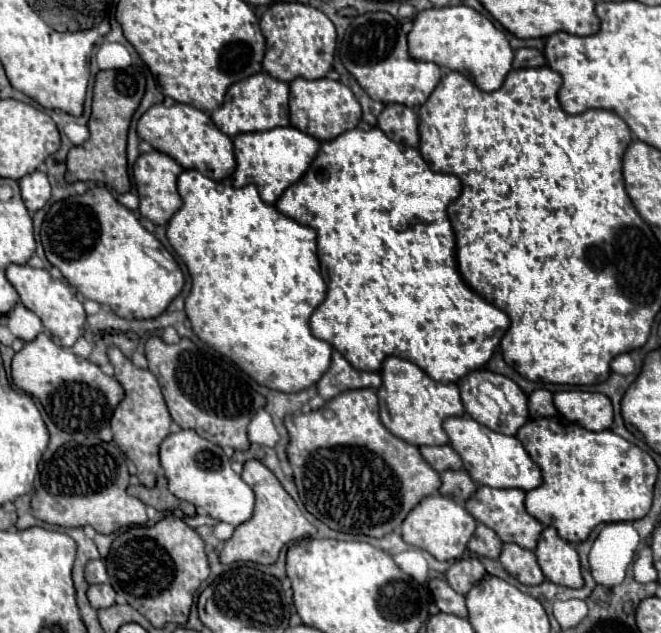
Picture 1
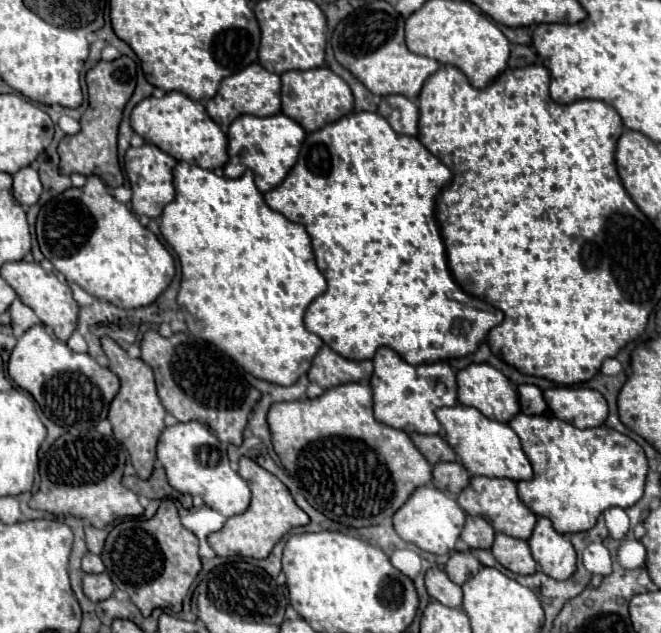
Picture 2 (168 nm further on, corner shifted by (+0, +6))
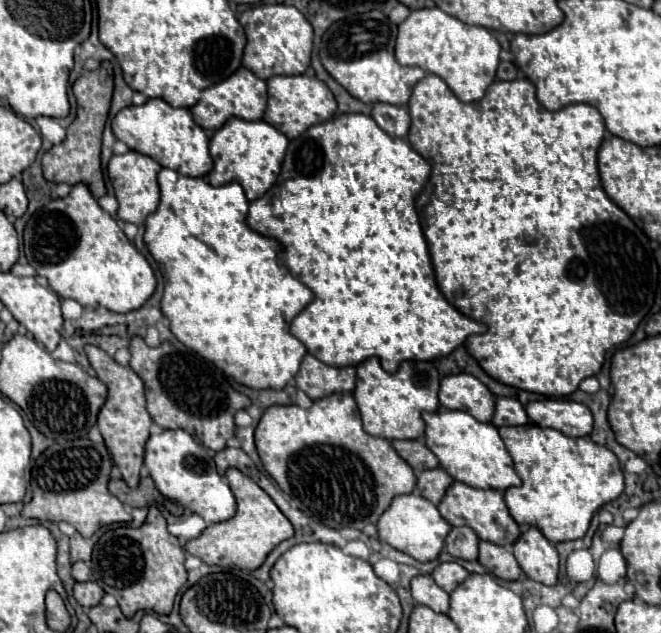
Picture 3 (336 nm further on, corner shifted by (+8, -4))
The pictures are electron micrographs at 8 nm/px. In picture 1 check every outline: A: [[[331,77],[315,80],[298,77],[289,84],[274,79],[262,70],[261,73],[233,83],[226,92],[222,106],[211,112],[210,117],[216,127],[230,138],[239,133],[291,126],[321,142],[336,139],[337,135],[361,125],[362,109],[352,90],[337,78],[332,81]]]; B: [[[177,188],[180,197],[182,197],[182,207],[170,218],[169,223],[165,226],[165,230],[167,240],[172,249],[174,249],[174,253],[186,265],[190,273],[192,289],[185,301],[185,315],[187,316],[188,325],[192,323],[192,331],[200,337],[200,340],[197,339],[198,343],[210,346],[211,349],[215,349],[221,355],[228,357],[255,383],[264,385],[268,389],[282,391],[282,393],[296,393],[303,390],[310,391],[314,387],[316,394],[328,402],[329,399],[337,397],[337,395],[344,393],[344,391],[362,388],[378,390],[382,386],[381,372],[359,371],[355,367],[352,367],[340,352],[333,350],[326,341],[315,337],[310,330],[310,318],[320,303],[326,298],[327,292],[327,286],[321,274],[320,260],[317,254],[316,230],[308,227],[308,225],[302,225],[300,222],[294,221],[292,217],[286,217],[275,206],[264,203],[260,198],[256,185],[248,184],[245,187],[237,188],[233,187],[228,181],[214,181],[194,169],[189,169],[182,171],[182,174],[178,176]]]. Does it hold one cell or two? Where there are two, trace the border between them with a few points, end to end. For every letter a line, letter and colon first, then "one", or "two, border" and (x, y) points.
A: two, border (290, 84), (288, 109), (291, 125)
B: two, border (333, 350), (329, 366), (315, 383), (314, 387)

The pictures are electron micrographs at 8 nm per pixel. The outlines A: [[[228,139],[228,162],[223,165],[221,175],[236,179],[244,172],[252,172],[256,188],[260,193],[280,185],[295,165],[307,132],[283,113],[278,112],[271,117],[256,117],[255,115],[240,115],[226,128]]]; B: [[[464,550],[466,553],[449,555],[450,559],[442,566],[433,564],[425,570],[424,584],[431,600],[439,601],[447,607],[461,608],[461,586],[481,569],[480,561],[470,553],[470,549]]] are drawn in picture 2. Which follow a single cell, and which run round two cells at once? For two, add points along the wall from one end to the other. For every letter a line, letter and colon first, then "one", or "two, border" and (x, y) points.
A: one
B: two, border (442, 566), (445, 574), (453, 582), (461, 585)

